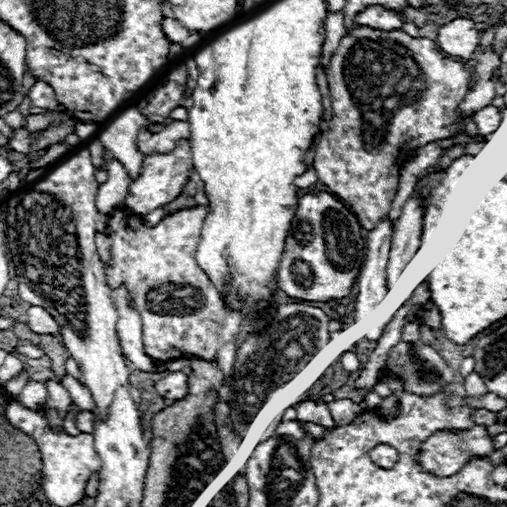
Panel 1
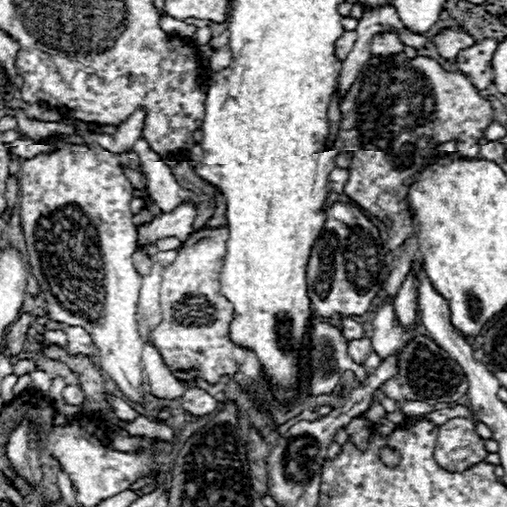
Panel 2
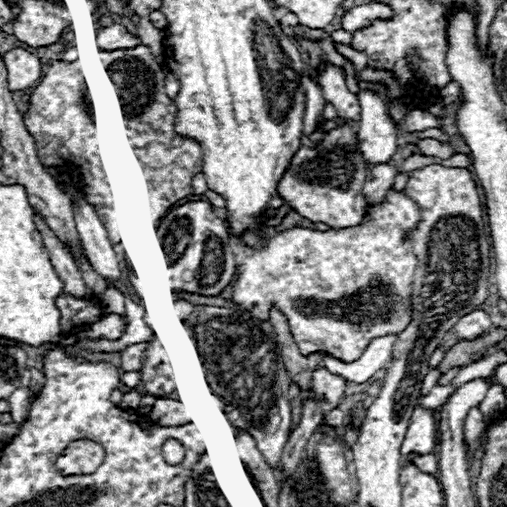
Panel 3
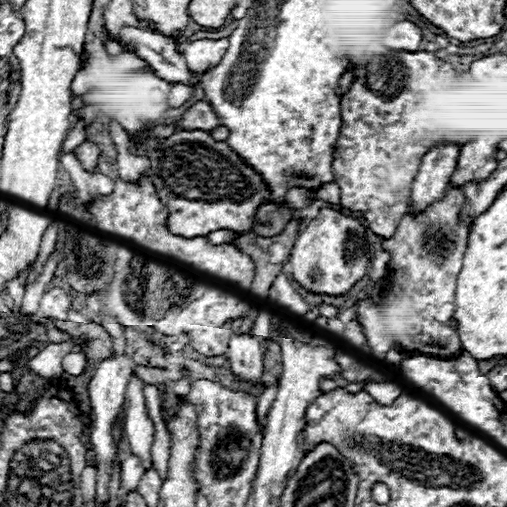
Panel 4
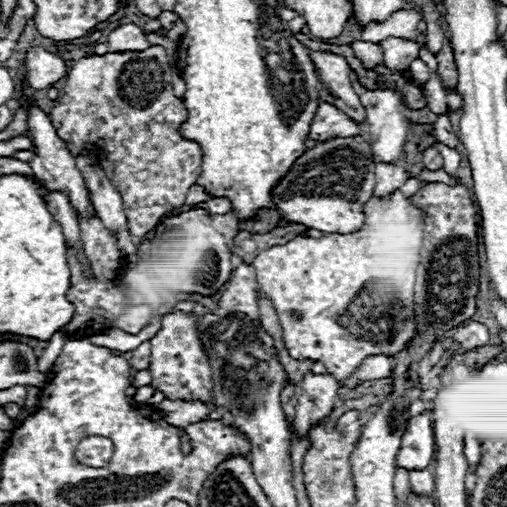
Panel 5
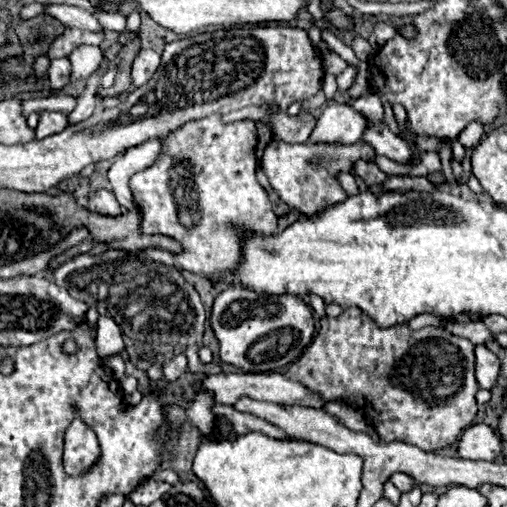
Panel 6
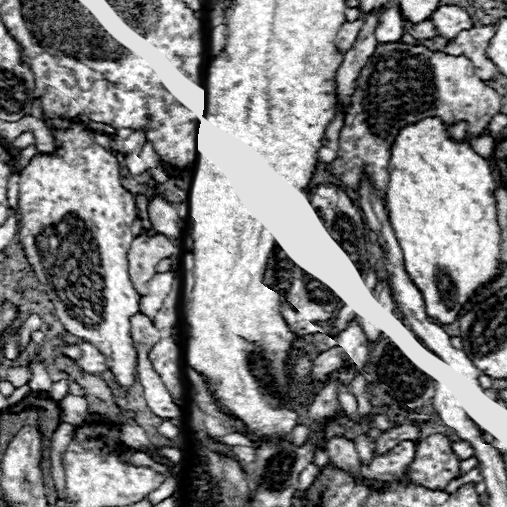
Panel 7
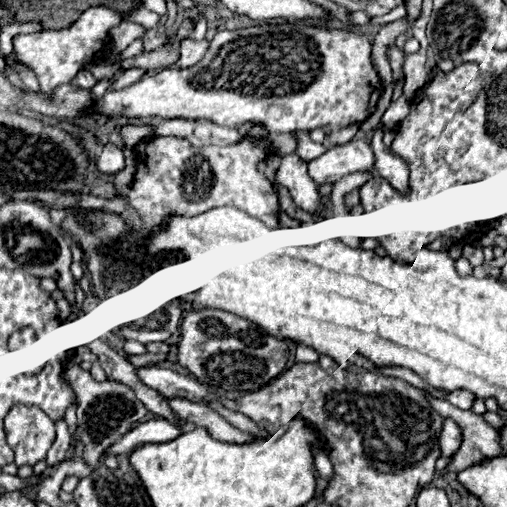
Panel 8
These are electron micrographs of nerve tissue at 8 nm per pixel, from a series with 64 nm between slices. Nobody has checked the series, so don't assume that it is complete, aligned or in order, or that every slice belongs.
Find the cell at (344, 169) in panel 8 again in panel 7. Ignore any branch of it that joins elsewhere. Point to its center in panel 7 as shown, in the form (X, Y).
(163, 218)

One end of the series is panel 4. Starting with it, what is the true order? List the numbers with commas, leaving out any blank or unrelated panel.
4, 5, 3, 6, 1, 8, 2, 7

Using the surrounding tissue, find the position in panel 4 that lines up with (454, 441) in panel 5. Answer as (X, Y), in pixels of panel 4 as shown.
(102, 417)

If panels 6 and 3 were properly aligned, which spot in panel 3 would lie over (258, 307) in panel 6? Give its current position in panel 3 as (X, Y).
(213, 252)

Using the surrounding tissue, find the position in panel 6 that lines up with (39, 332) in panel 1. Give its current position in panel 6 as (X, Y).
(131, 70)

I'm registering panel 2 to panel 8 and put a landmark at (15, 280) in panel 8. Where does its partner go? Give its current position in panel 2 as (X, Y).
(333, 471)

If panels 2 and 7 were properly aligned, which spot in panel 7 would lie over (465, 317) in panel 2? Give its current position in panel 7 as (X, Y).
(440, 309)

